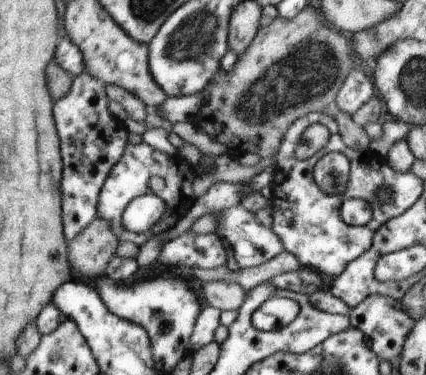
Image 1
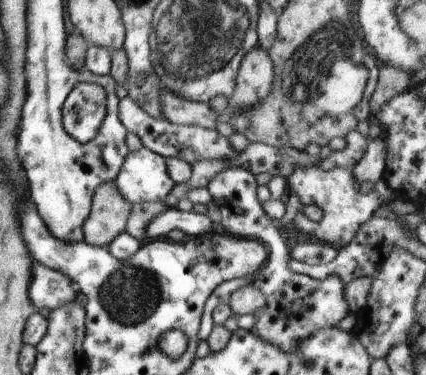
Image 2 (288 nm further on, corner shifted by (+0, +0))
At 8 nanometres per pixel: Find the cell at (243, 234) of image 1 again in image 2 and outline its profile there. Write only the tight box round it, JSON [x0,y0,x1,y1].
[145,206,215,238]

